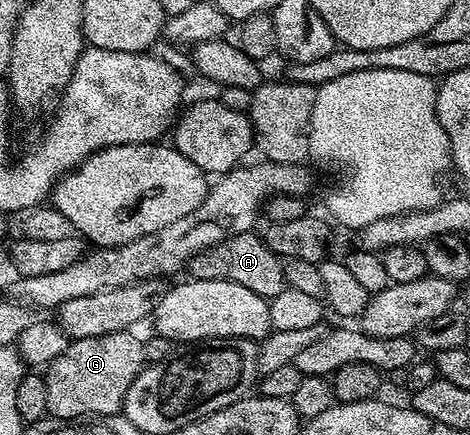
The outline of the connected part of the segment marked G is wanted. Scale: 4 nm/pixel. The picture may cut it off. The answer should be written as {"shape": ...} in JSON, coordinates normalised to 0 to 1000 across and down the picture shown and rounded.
{"shape":[[[285,759],[223,766],[215,775],[181,775],[145,786],[138,811],[115,825],[96,848],[104,926],[100,954],[113,963],[172,963],[206,954],[251,954],[262,943],[266,903],[274,885],[296,864],[309,837],[304,830],[304,779],[287,772]]]}

